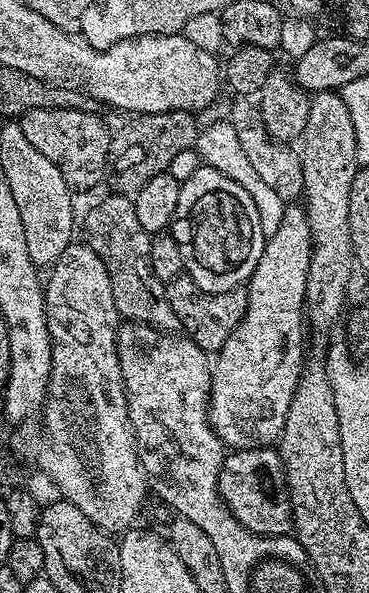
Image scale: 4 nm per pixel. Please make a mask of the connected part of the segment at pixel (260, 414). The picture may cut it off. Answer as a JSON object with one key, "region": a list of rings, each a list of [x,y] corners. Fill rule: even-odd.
{"region":[[[289,205],[282,213],[282,223],[275,234],[265,240],[265,248],[259,257],[259,265],[251,273],[247,284],[247,313],[243,313],[243,321],[239,321],[237,328],[227,337],[227,341],[216,352],[211,363],[211,385],[209,386],[209,423],[213,431],[222,441],[233,439],[232,446],[240,449],[242,447],[268,447],[276,444],[281,437],[281,430],[287,421],[287,409],[291,405],[291,397],[297,388],[297,382],[303,370],[303,358],[301,359],[301,323],[303,327],[303,312],[305,309],[305,290],[307,289],[307,273],[309,272],[309,258],[313,252],[313,238],[307,221],[307,213],[304,206]]]}

